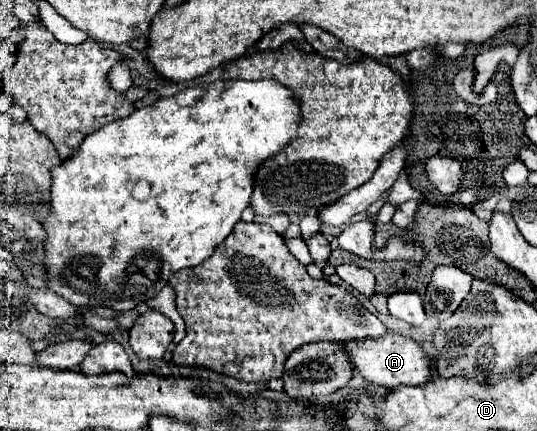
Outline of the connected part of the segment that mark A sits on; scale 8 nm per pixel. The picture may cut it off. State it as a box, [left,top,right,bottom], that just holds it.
[346,335,436,389]

